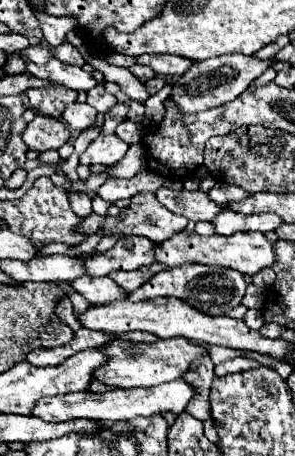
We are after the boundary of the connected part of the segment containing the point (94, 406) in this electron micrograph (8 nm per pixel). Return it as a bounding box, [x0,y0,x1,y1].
[31,378,195,422]

